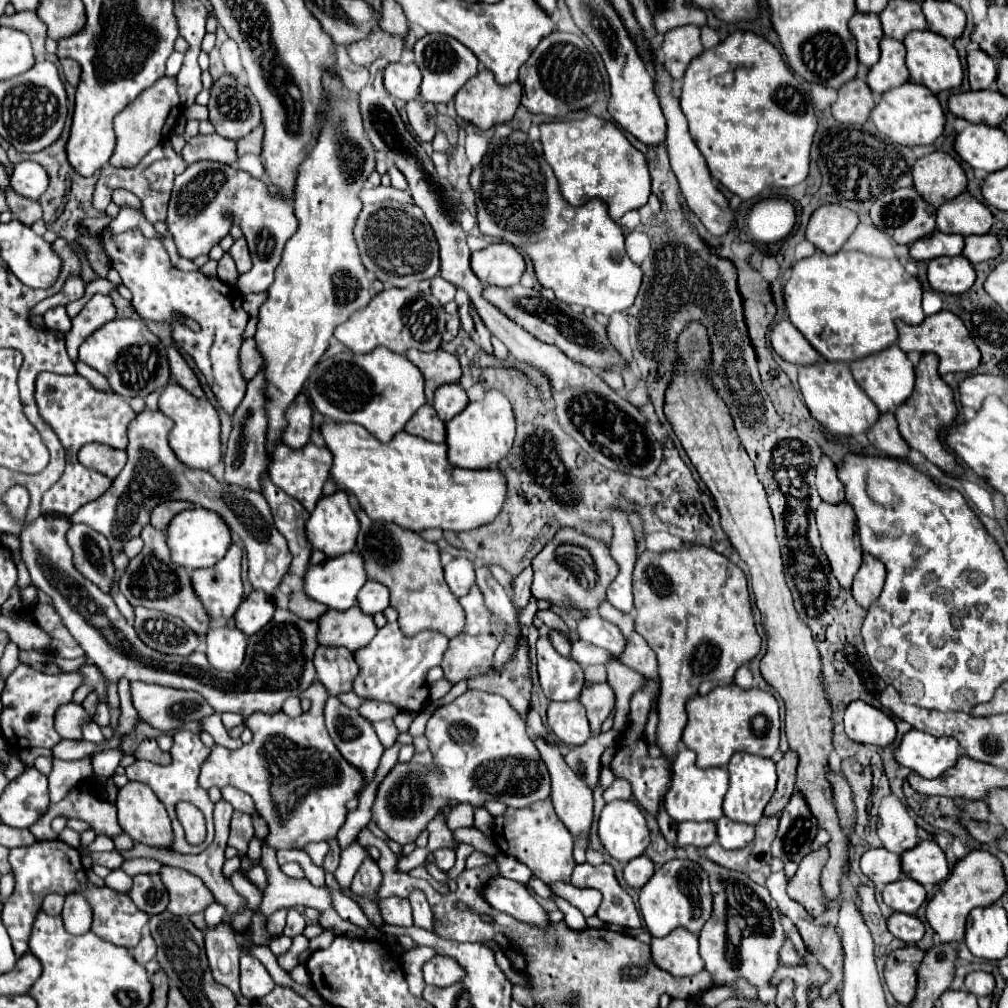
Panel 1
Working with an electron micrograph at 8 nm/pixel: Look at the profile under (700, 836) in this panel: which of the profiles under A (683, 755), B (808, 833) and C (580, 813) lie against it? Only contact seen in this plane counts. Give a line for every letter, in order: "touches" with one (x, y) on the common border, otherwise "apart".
A: touches (696, 820)
B: apart
C: apart

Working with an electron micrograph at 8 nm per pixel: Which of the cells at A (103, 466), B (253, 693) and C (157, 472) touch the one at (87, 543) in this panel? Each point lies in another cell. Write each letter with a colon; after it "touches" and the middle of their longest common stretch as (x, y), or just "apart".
A: apart
B: touches (76, 567)
C: touches (99, 533)

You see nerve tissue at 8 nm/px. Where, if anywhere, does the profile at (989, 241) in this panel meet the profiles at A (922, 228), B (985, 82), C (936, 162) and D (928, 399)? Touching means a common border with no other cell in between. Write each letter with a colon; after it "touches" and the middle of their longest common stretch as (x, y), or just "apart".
A: apart
B: apart
C: apart
D: apart

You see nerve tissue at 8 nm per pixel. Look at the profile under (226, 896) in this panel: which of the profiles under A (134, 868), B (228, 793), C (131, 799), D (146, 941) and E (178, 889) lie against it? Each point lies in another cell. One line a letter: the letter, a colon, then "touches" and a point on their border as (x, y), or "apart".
A: touches (145, 857)
B: touches (228, 802)
C: touches (151, 846)
D: apart
E: touches (196, 876)

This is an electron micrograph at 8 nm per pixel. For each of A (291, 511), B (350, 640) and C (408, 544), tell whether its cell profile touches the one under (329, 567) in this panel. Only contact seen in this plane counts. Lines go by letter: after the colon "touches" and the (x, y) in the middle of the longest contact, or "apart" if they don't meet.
A: touches (306, 571)
B: touches (341, 610)
C: touches (365, 565)

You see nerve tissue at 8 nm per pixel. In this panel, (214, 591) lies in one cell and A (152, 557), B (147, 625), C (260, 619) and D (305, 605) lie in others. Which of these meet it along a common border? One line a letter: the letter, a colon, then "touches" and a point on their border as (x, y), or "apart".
A: touches (199, 598)
B: apart
C: touches (237, 608)
D: apart

